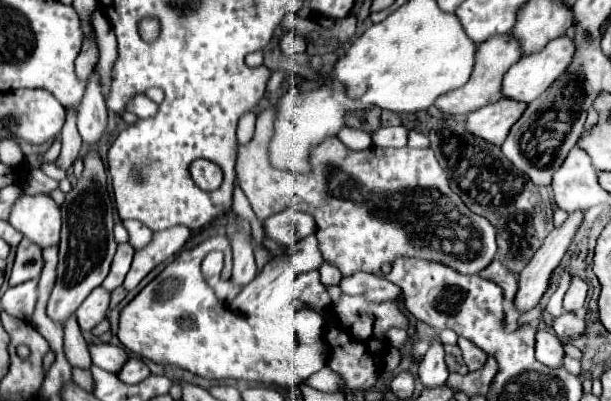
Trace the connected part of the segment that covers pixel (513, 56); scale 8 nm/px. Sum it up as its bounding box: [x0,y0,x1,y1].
[435,34,521,116]

